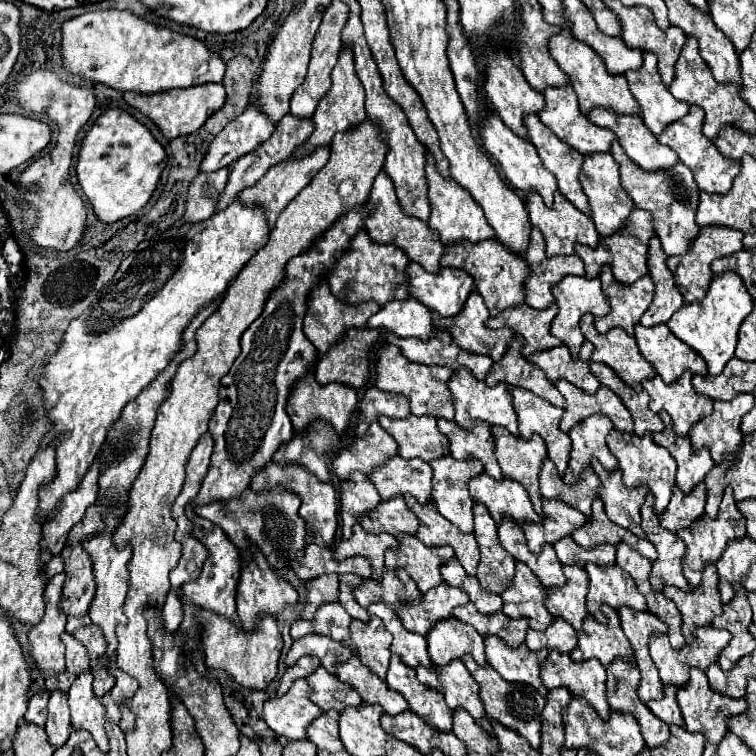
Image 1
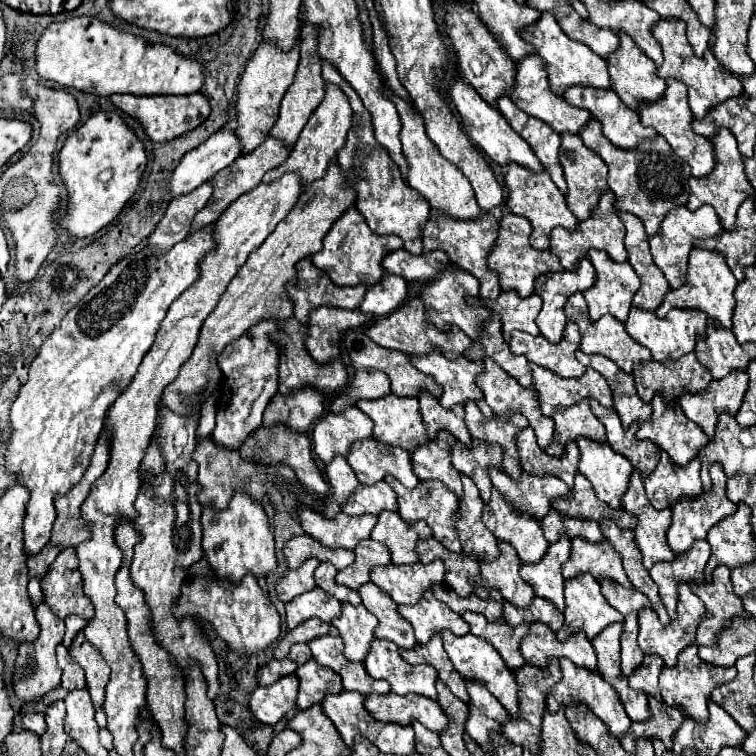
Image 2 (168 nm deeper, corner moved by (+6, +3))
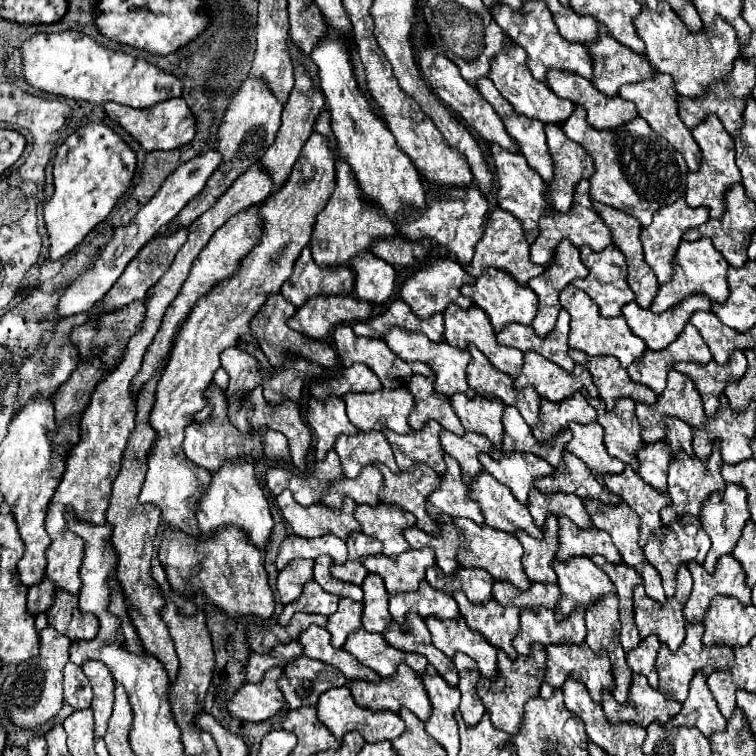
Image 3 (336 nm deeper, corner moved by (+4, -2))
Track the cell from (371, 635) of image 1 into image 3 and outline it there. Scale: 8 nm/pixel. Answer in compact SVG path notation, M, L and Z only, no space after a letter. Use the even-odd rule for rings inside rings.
M341 599L339 609L327 617L327 631L331 633L331 643L335 649L341 649L347 637L355 631L359 631L361 625L361 615L363 615L363 603L355 603L351 599Z

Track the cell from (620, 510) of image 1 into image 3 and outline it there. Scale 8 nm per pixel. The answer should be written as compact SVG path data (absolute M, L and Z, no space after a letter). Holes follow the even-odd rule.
M571 423L569 425L573 439L567 443L567 451L577 455L601 481L609 473L623 473L625 463L621 459L611 459L603 443L603 427L599 423Z

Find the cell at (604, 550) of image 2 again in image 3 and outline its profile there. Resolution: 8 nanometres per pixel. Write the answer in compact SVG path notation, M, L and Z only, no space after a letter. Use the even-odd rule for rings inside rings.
M559 517L559 551L557 559L567 561L571 557L593 557L603 555L611 563L623 563L619 549L611 537L599 529L581 529L573 521Z

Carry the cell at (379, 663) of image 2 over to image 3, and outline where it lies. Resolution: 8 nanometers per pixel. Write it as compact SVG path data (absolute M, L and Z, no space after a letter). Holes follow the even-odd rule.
M363 629L353 633L343 649L349 651L361 665L367 665L373 671L377 671L381 677L393 677L401 663L409 665L417 675L423 675L423 671L427 671L429 665L427 659L423 659L423 655L403 653L391 647L383 635L367 633Z

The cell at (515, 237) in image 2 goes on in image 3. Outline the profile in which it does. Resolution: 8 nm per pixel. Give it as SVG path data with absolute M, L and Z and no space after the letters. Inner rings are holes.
M493 209L487 223L485 223L485 235L483 239L477 243L475 247L475 257L471 261L471 265L467 265L467 273L471 273L475 279L481 277L485 273L485 269L503 269L507 271L517 283L521 285L527 285L527 281L531 277L537 277L545 271L545 267L541 265L535 265L531 263L529 259L529 243L525 239L525 233L523 233L523 225L519 223L519 219L515 219L515 215L503 211L503 209Z

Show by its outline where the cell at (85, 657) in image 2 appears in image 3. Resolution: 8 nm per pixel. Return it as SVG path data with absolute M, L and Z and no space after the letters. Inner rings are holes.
M89 661L83 663L83 673L89 677L91 687L93 687L93 715L95 715L95 737L105 737L107 731L107 721L111 717L113 709L113 677L111 671L99 663L99 661Z

